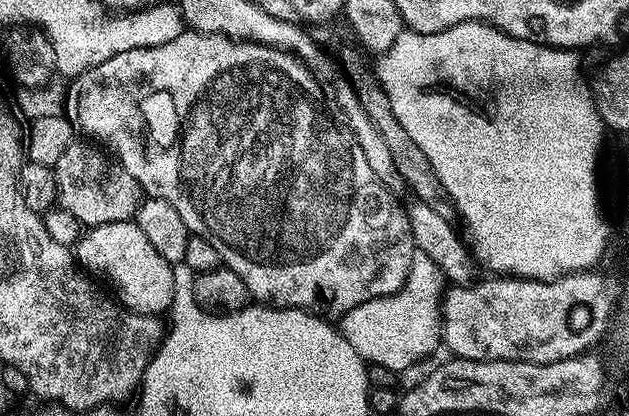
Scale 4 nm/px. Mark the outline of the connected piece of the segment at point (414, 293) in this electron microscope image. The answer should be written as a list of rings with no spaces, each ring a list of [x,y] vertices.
[[[416,248],[410,261],[410,269],[403,287],[389,295],[378,295],[376,299],[365,301],[341,316],[341,330],[344,337],[357,349],[359,356],[368,364],[376,363],[399,373],[431,354],[442,342],[442,301],[447,282],[441,269],[423,250]]]

